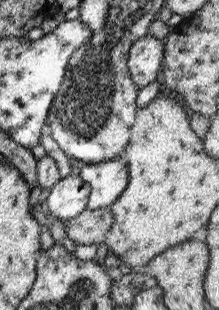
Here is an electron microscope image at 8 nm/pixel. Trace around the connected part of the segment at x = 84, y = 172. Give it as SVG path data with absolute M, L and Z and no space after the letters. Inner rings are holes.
M120 155L97 164L83 164L78 178L90 188L87 209L109 207L127 185L126 163Z

